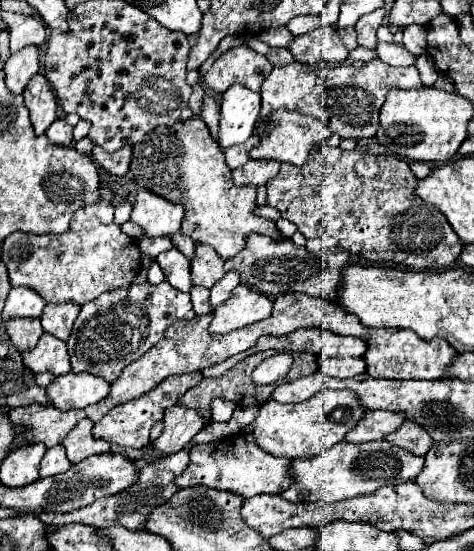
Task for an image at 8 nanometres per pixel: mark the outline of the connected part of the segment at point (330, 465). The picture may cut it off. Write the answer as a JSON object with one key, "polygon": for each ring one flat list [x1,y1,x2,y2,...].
{"polygon":[[385,439,371,441,371,443,349,443,341,441,335,447,323,451,313,459,295,459,291,461,291,475,295,483,281,491,279,495,291,503,309,503,309,501,343,501,357,495,373,493,383,485,403,483,415,479,423,469,425,459,415,457]]}

